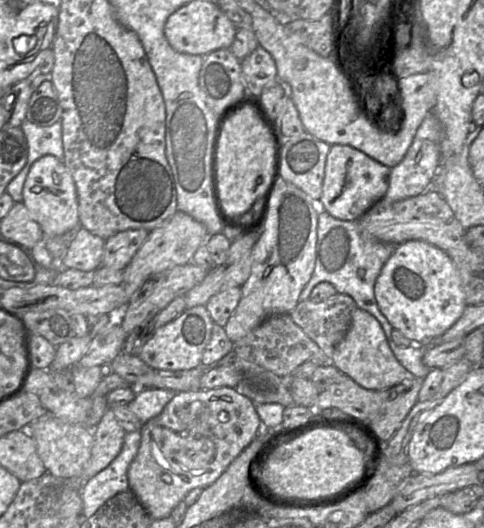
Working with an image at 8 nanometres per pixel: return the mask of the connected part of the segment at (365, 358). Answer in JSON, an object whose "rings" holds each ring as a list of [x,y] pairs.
{"rings":[[[359,307],[353,311],[350,328],[335,348],[330,364],[363,388],[374,391],[389,390],[416,377],[406,370],[395,357],[379,321]]]}

